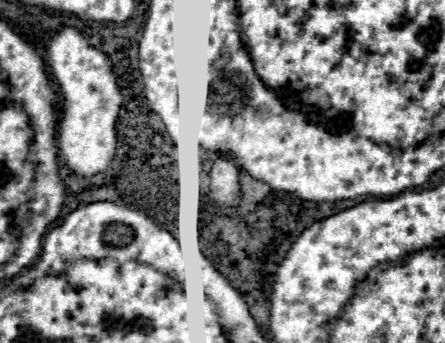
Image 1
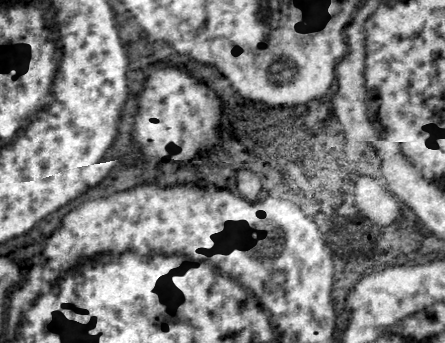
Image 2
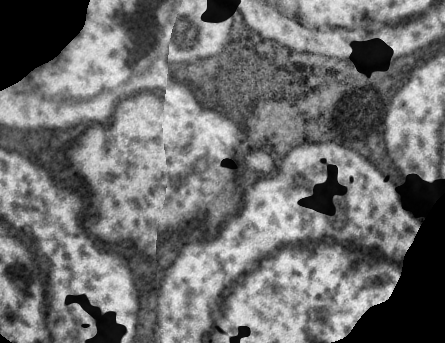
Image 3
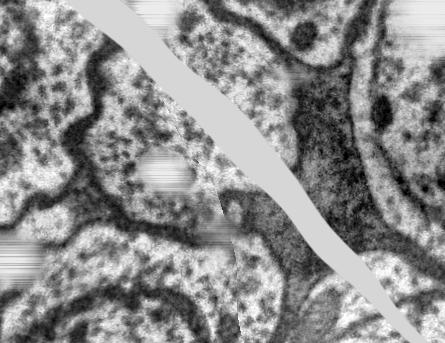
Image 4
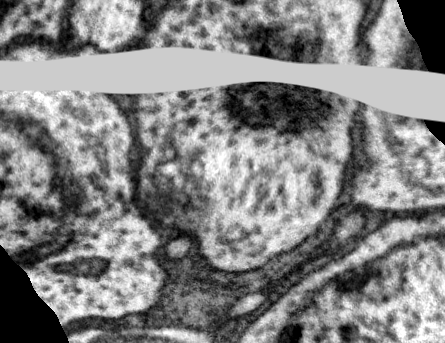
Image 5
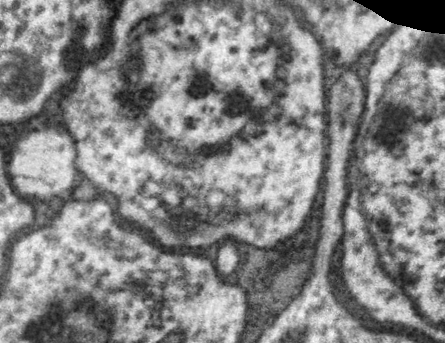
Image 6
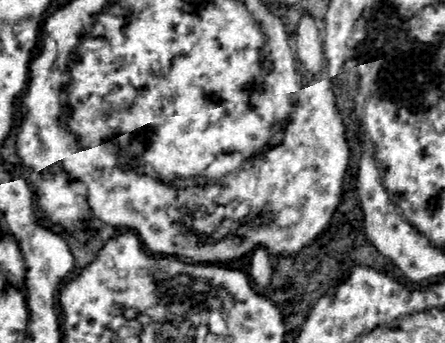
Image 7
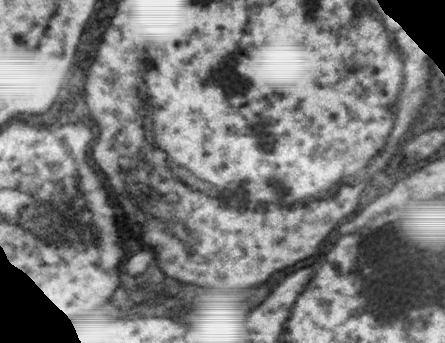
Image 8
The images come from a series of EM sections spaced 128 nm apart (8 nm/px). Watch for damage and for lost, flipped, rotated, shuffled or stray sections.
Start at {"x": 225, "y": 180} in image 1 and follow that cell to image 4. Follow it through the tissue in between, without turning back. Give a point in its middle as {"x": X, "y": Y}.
{"x": 236, "y": 214}

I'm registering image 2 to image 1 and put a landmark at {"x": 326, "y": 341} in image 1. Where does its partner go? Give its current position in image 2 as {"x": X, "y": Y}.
{"x": 72, "y": 40}

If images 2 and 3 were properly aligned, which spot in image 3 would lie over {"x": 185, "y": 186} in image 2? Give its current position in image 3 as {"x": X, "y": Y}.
{"x": 202, "y": 204}

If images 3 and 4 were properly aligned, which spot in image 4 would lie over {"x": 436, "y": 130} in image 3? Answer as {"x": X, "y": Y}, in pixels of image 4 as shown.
{"x": 360, "y": 322}

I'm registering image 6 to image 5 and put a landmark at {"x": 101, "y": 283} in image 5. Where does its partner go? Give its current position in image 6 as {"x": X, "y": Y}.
{"x": 210, "y": 326}

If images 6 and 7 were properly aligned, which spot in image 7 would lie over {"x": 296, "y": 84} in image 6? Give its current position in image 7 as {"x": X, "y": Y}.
{"x": 260, "y": 73}

